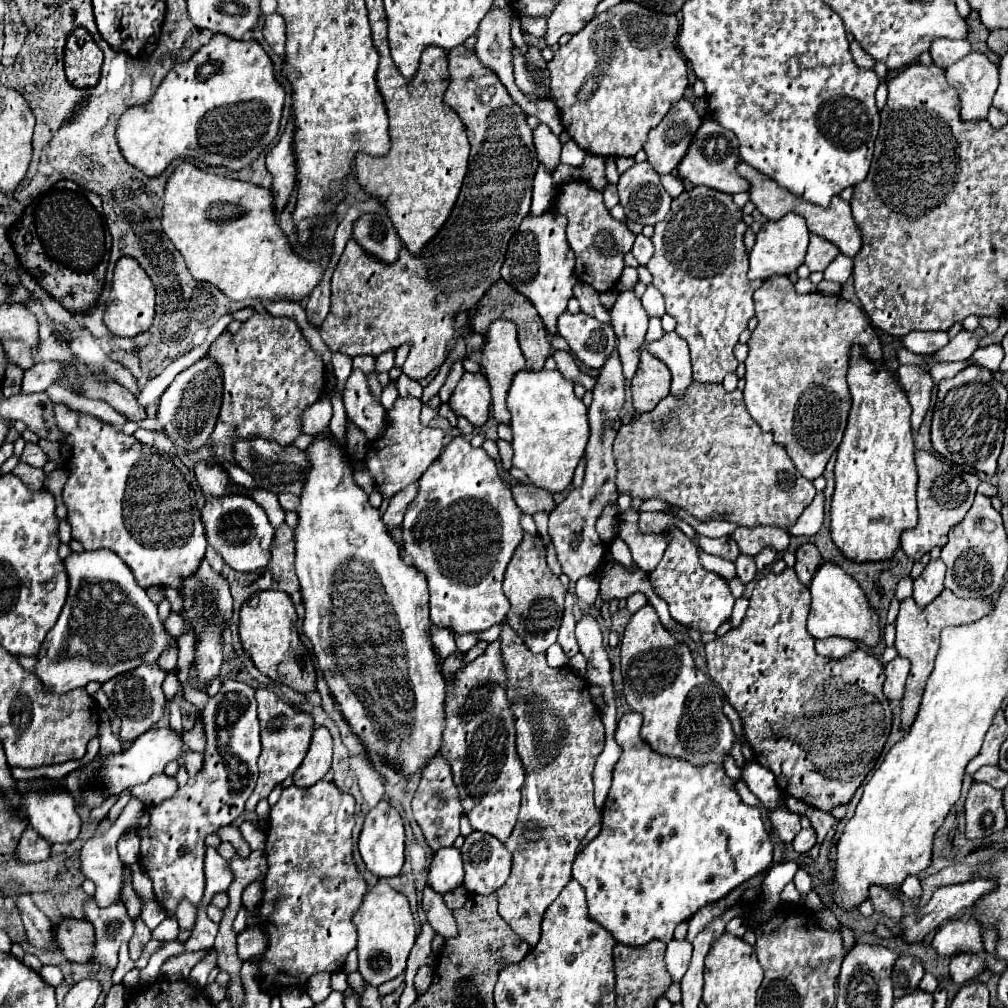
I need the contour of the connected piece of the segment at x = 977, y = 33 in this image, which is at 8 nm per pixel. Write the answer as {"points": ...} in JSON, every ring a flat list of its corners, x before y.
{"points":[[970,11,966,23,968,23,968,27,970,27,968,39,970,39,972,49,978,51,978,53,984,53,984,55,994,55,994,53,988,49,988,45,986,45,986,39,988,39,990,31,980,23,980,17,978,17,976,11]]}

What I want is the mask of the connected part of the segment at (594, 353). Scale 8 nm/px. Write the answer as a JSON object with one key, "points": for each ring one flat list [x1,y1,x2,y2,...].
{"points":[[562,313,558,317,558,333,568,341,572,353,592,369,602,369,616,347,612,325,586,313]]}

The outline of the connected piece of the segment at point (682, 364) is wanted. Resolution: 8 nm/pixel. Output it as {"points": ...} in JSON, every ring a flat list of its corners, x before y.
{"points":[[666,333,662,339,654,343,644,343,644,349,654,353,654,357,668,365,672,373,672,393,680,399,692,383,688,345,676,333]]}

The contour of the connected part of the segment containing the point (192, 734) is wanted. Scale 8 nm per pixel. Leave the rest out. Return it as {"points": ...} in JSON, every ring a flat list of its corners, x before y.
{"points":[[198,721,192,731,184,731,182,733,182,741,184,741,184,745,188,749,202,753,204,751,204,741,206,741,204,739,204,729,202,729,202,721]]}

